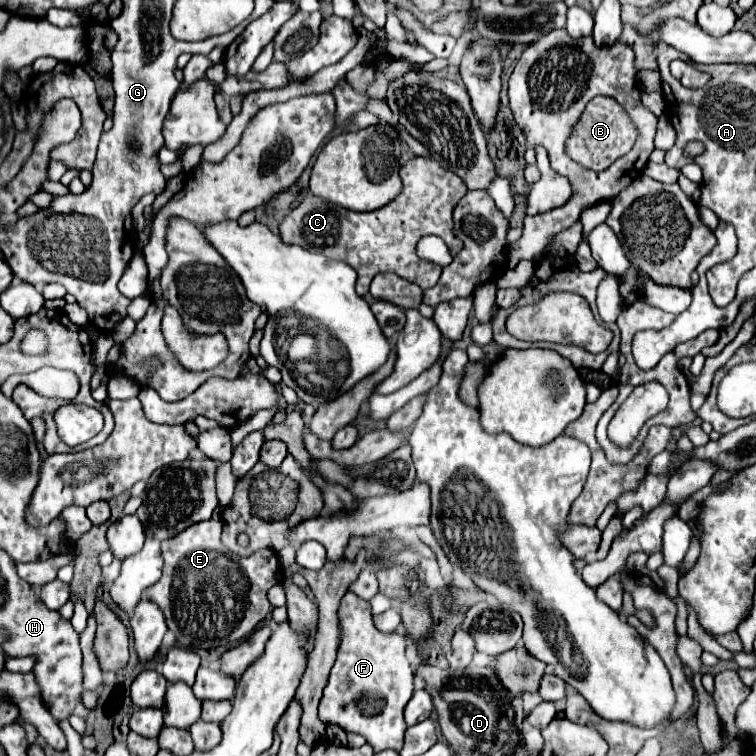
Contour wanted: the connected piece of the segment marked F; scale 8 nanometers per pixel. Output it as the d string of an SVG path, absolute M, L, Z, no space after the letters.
M352 592L344 594L340 602L338 626L340 646L318 706L318 718L324 724L334 724L346 732L364 736L374 752L388 748L400 752L407 729L404 706L412 698L414 690L414 670L406 656L408 642L402 632L384 634L376 630L372 624L370 604Z

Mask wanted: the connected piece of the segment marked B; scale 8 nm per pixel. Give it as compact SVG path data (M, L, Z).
M596 96L588 102L588 106L582 112L582 120L578 120L572 128L572 136L566 140L566 154L590 170L606 170L616 158L624 156L636 140L636 128L630 124L630 118L626 116L624 108L614 98Z

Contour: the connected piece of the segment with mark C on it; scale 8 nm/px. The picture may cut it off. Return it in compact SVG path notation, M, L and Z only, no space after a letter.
M416 156L412 158L410 162L406 162L402 168L400 168L400 176L402 176L402 194L392 200L390 204L378 208L378 210L372 210L372 212L352 212L352 210L346 210L342 206L336 206L336 204L330 204L326 202L324 198L318 198L314 194L308 194L296 208L292 208L284 218L282 222L278 224L278 230L280 230L280 236L282 240L286 240L288 244L300 244L302 248L310 250L310 252L320 252L324 254L326 258L330 260L344 260L346 264L350 264L356 272L358 272L358 282L356 282L356 292L360 296L366 296L368 294L368 288L370 288L370 282L372 278L378 274L378 272L394 272L414 284L418 284L422 290L426 288L432 288L438 278L440 278L440 272L442 272L442 266L434 264L434 262L428 262L424 258L420 258L416 254L416 244L422 236L428 236L428 234L436 234L440 236L446 244L448 244L448 250L452 256L456 256L460 250L462 250L462 240L454 236L454 222L452 222L452 208L454 204L466 194L466 184L460 176L456 176L454 172L438 166L438 162L434 162L432 158L424 158L424 156Z

